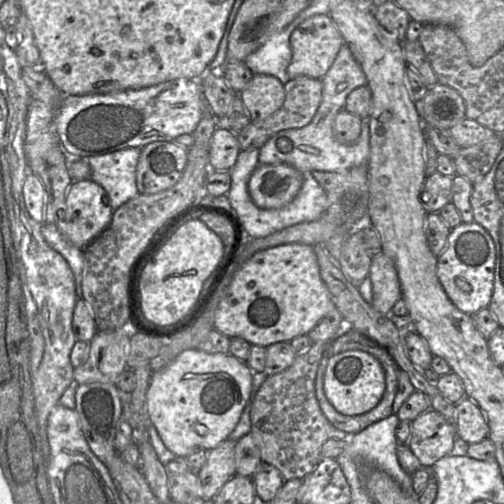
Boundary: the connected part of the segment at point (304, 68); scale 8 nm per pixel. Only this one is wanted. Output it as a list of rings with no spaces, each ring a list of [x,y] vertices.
[[[318,14],[302,22],[290,36],[292,60],[286,69],[290,79],[307,76],[322,79],[329,71],[345,40],[330,15]]]

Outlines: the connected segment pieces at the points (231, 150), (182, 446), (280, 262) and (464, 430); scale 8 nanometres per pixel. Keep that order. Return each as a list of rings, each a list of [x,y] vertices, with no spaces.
[[[218,126],[210,142],[209,167],[211,170],[230,171],[240,152],[237,135],[226,127]]]
[[[186,349],[167,366],[152,372],[146,392],[148,419],[176,456],[211,450],[236,427],[250,397],[253,372],[246,361],[231,353]]]
[[[282,244],[255,253],[234,271],[228,289],[216,308],[214,328],[229,338],[239,337],[252,345],[267,347],[308,334],[334,308],[331,294],[321,278],[313,245]]]
[[[464,397],[455,406],[455,429],[461,445],[475,444],[489,438],[489,425],[478,405]]]

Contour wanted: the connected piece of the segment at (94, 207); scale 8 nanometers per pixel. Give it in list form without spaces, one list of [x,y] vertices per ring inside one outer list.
[[[91,178],[72,181],[63,206],[58,211],[56,226],[72,245],[84,249],[108,227],[113,212],[109,197],[101,185]]]

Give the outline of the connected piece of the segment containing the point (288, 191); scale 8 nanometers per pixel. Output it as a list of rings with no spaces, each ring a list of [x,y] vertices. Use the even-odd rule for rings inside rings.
[[[265,164],[251,174],[250,198],[262,209],[278,209],[290,203],[299,193],[303,174],[287,164]]]

